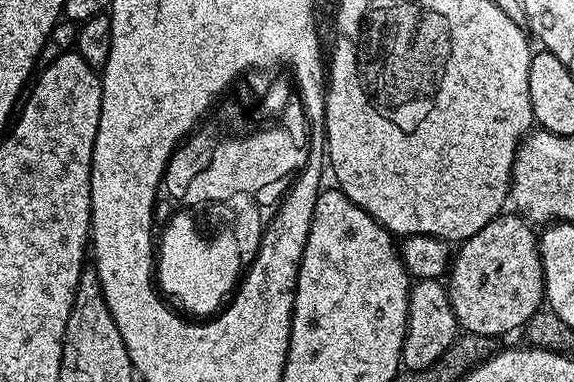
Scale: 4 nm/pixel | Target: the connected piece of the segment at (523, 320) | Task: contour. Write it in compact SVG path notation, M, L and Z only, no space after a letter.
M501 214L493 218L477 234L462 241L454 253L446 277L447 301L463 332L482 336L503 338L506 332L518 333L544 307L545 281L543 279L543 259L539 253L539 236L536 229L518 214Z

